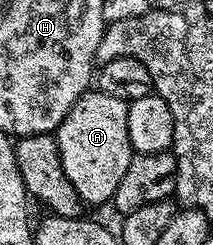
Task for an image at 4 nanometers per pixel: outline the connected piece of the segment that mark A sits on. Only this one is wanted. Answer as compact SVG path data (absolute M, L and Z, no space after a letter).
M92 88L77 100L54 131L60 163L70 184L74 184L74 192L78 192L81 203L88 205L89 202L92 206L100 206L103 202L108 204L114 192L118 192L118 184L122 176L126 176L126 168L130 168L130 160L134 157L130 128L126 128L127 115L128 103L118 96Z

